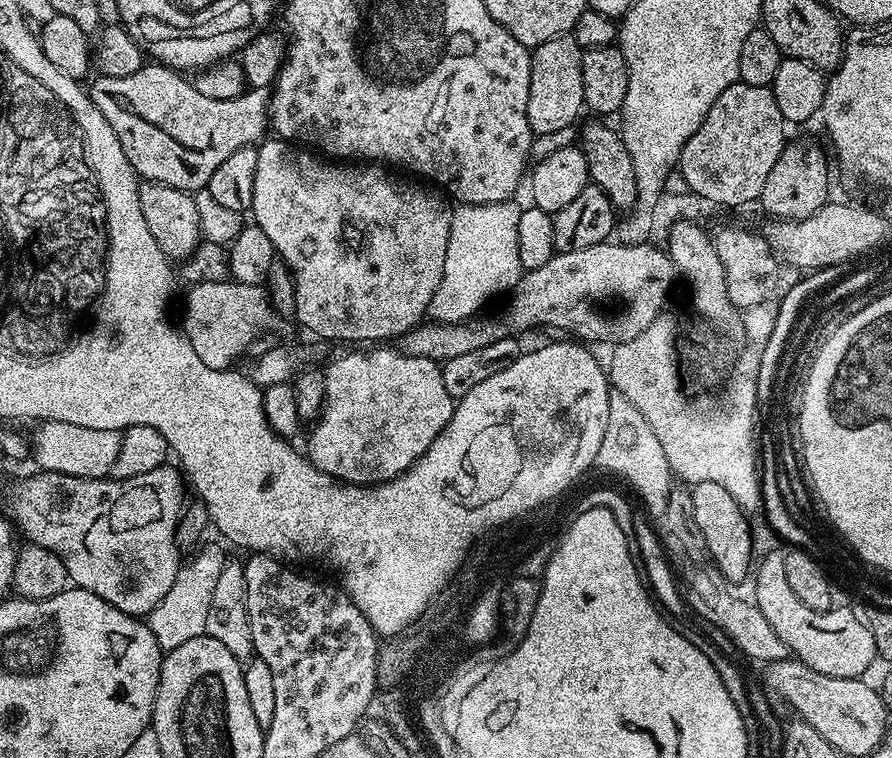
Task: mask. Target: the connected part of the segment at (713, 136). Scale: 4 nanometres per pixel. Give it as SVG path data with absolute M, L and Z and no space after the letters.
M734 83L722 94L718 94L718 102L710 106L710 114L702 118L702 126L694 130L690 142L680 155L678 171L688 183L688 191L692 196L701 196L712 204L725 204L728 208L736 208L739 204L759 201L762 186L766 186L766 178L774 162L782 154L786 143L784 137L786 121L782 118L782 110L778 110L778 102L774 102L771 87L750 86L749 84Z

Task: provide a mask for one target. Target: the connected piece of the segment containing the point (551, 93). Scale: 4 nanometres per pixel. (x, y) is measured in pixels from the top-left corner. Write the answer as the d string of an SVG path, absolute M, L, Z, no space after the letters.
M565 34L550 38L550 42L542 42L531 49L532 65L530 66L530 98L526 101L526 118L530 118L530 126L536 136L554 134L554 130L566 130L573 127L580 112L585 111L584 91L582 90L582 58L585 49L581 48L575 35Z

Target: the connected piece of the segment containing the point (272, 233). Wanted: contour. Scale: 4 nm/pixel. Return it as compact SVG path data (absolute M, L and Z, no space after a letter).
M268 138L256 148L257 165L254 168L253 202L250 216L261 232L270 238L275 255L287 264L296 287L295 319L300 319L304 328L309 328L316 336L324 340L372 340L368 342L388 342L397 339L423 323L426 313L432 307L434 290L442 282L442 270L446 266L446 246L450 246L450 226L452 212L432 192L424 188L415 188L404 180L399 180L387 167L372 162L333 162L321 158L295 143L279 138Z

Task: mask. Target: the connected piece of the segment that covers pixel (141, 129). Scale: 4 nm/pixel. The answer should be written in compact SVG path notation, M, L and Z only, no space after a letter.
M148 62L134 70L134 74L126 74L126 78L97 75L96 81L90 84L90 95L94 106L106 114L106 122L110 122L114 134L118 134L118 142L122 142L122 150L126 150L126 158L130 158L130 166L134 166L141 181L156 180L195 194L207 189L214 172L226 158L265 139L270 128L270 92L267 88L248 88L238 98L205 98L198 94L191 79L183 80L180 76L183 75L167 64Z

